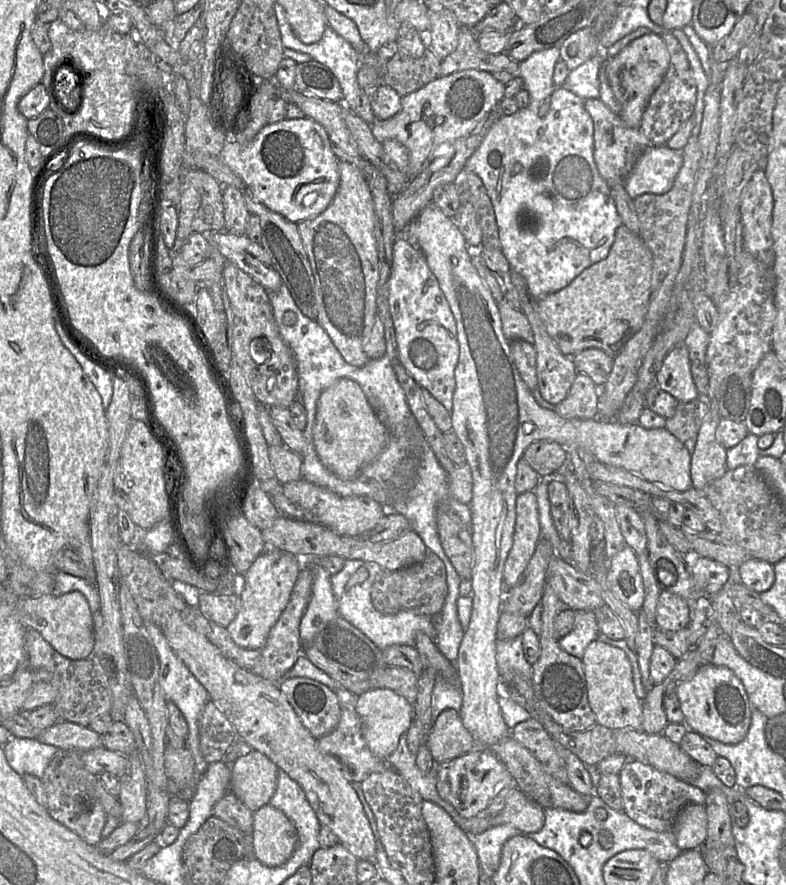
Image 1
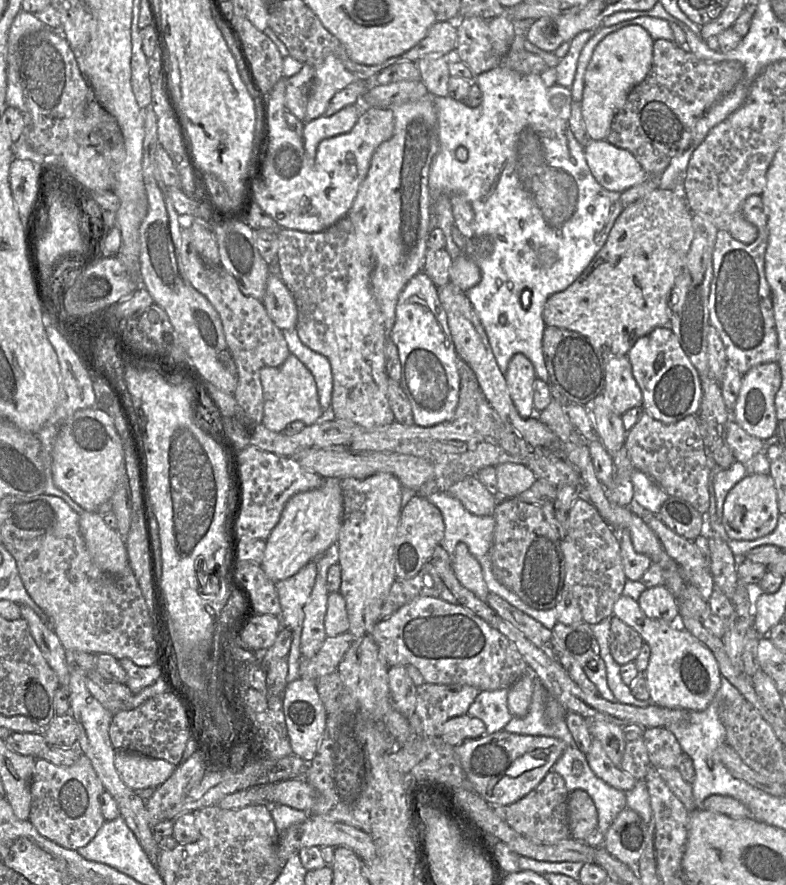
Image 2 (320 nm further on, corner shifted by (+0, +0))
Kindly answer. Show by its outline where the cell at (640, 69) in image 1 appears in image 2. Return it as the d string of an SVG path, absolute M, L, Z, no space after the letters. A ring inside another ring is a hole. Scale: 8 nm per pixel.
M638 25L621 28L607 35L594 49L588 65L583 98L582 118L591 140L606 140L615 115L623 108L630 91L649 73L653 61L654 40Z

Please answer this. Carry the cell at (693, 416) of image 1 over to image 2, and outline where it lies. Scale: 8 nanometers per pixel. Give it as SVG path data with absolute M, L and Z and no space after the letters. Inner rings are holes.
M643 411L635 426L626 432L624 447L636 470L649 476L669 496L686 500L699 513L708 516L712 470L709 467L698 413L676 423L664 424Z

